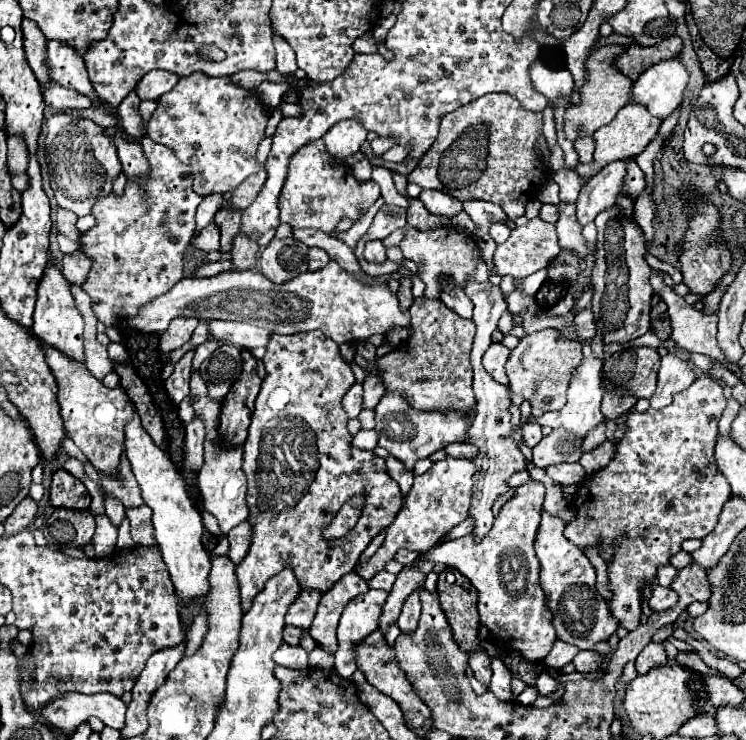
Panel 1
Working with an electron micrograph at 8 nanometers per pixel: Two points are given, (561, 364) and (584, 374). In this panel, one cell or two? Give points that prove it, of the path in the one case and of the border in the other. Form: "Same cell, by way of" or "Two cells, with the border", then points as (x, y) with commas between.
Two cells, with the border (545, 413), (561, 410), (567, 404), (567, 391), (570, 385), (570, 380), (572, 379), (574, 368), (577, 368), (580, 365), (583, 356)

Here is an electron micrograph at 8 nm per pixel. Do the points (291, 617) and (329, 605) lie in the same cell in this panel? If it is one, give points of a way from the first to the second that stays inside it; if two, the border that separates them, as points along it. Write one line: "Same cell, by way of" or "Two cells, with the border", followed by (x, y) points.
Two cells, with the border (308, 631), (312, 622), (314, 621), (316, 610), (318, 609), (323, 593)

